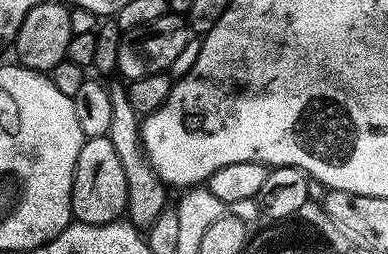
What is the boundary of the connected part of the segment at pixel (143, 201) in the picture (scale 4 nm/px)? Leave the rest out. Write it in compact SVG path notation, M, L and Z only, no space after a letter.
M112 84L109 88L109 99L113 103L113 123L109 123L107 136L111 138L117 159L121 159L121 168L127 180L127 211L126 220L140 231L147 231L159 216L168 208L168 186L163 184L153 167L147 161L147 152L143 150L143 141L139 137L141 124L140 114L136 113L133 103L129 103L129 95L121 84Z

